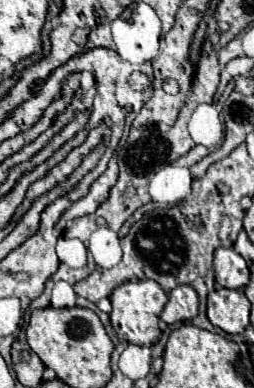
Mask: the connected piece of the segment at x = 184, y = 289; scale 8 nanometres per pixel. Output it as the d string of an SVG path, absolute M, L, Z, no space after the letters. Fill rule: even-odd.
M178 285L170 291L168 303L160 319L168 325L172 323L190 323L198 313L198 295L190 285Z

